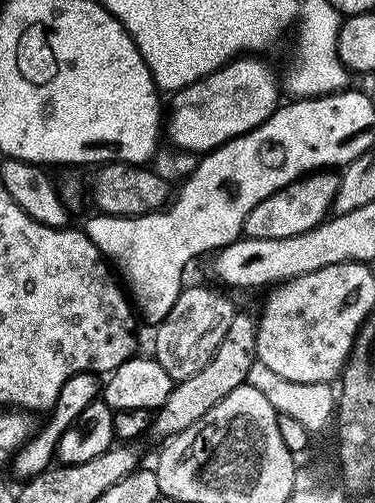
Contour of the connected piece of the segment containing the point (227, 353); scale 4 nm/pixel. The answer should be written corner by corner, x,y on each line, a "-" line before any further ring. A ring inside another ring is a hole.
234,313
227,336
219,344
213,359
202,370
195,372
195,376
176,383
161,409
156,411
151,427
152,437
168,440
174,434
191,428
203,416
207,416
207,412
211,412
211,408
215,408
223,396
231,396
235,388
246,385
251,364
257,360
257,324
258,319
254,315
252,318
249,314

